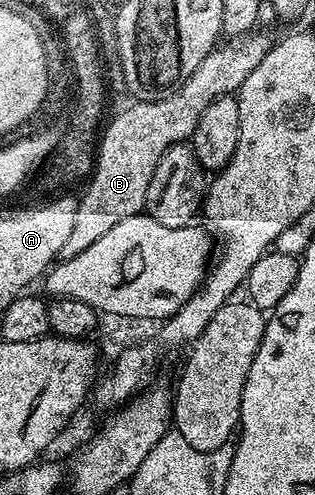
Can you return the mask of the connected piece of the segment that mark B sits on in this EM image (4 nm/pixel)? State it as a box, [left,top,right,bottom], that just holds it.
[59,31,272,260]

